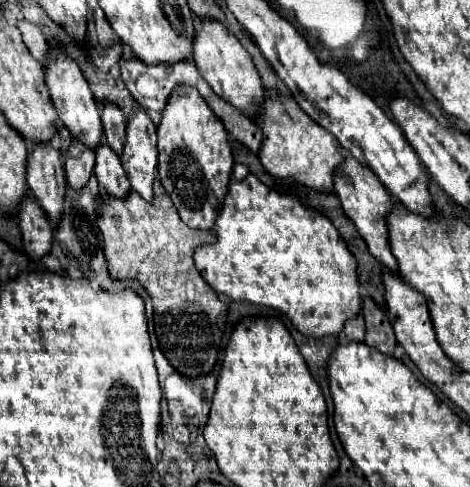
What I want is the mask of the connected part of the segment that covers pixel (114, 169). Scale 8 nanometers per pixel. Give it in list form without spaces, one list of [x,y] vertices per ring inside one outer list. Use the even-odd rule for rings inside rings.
[[[101,144],[97,150],[97,164],[95,164],[95,176],[99,180],[99,186],[109,194],[119,200],[127,198],[131,192],[131,184],[127,180],[127,174],[121,166],[119,156],[107,146]]]

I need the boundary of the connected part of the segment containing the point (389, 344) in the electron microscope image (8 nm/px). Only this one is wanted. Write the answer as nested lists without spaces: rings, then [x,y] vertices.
[[[365,300],[363,302],[363,318],[365,318],[365,324],[367,324],[365,344],[383,352],[385,356],[393,356],[397,340],[395,340],[393,326],[387,320],[385,312],[379,306],[375,306],[373,300]]]

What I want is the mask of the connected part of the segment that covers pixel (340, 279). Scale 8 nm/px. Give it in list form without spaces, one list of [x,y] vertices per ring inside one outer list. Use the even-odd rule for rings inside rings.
[[[253,174],[245,180],[231,180],[223,210],[217,218],[217,242],[205,244],[195,252],[195,264],[203,280],[217,292],[235,302],[249,302],[279,310],[293,326],[313,338],[341,334],[349,318],[361,314],[361,294],[357,280],[357,260],[325,216],[303,206],[297,198],[279,194],[261,184]]]

